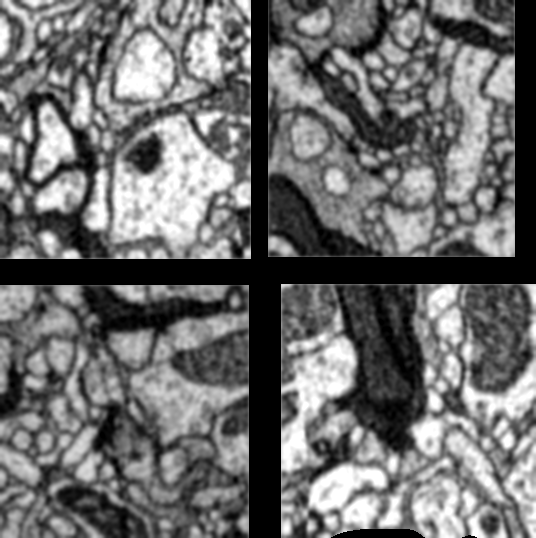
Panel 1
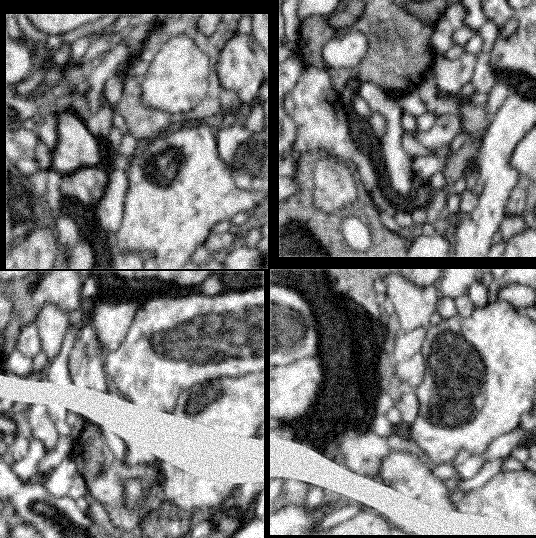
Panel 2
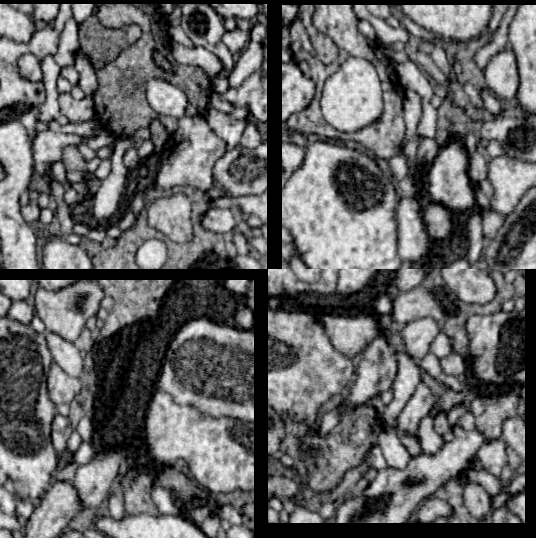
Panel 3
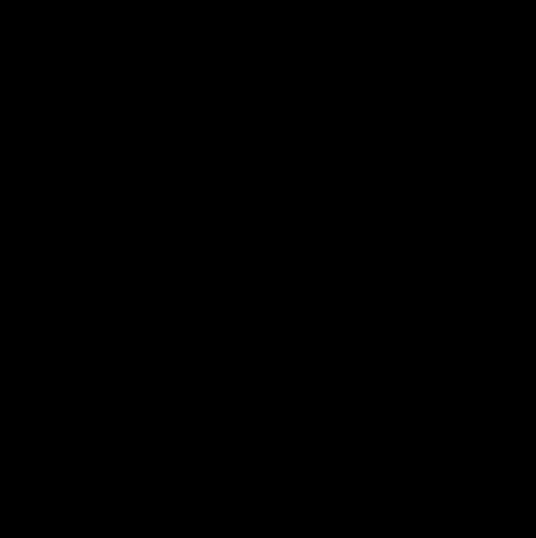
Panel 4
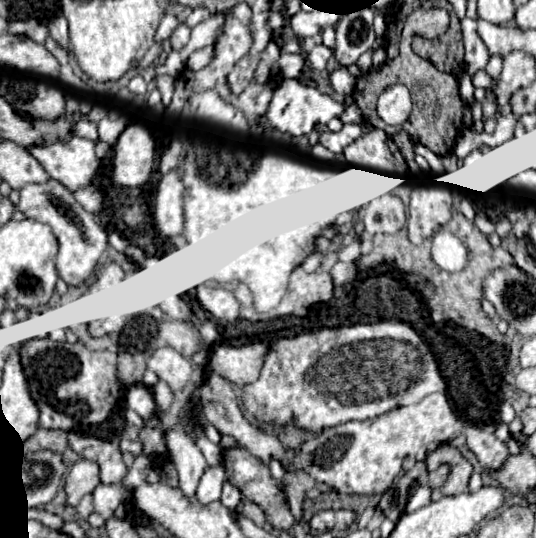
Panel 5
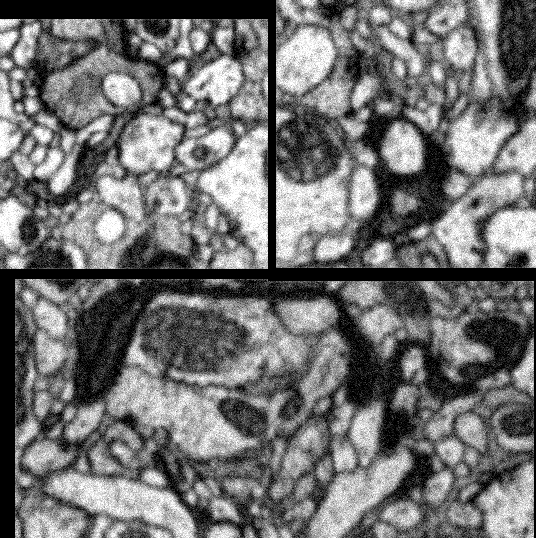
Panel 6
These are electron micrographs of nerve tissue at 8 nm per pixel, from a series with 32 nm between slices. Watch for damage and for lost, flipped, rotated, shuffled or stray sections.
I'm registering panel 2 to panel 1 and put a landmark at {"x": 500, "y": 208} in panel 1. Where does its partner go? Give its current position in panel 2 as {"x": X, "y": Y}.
{"x": 492, "y": 306}

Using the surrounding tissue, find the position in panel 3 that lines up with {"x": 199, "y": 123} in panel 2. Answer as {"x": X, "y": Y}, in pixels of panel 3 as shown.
{"x": 327, "y": 141}

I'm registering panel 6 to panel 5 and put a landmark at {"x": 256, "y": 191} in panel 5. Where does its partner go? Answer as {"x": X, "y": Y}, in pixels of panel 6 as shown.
{"x": 281, "y": 182}

